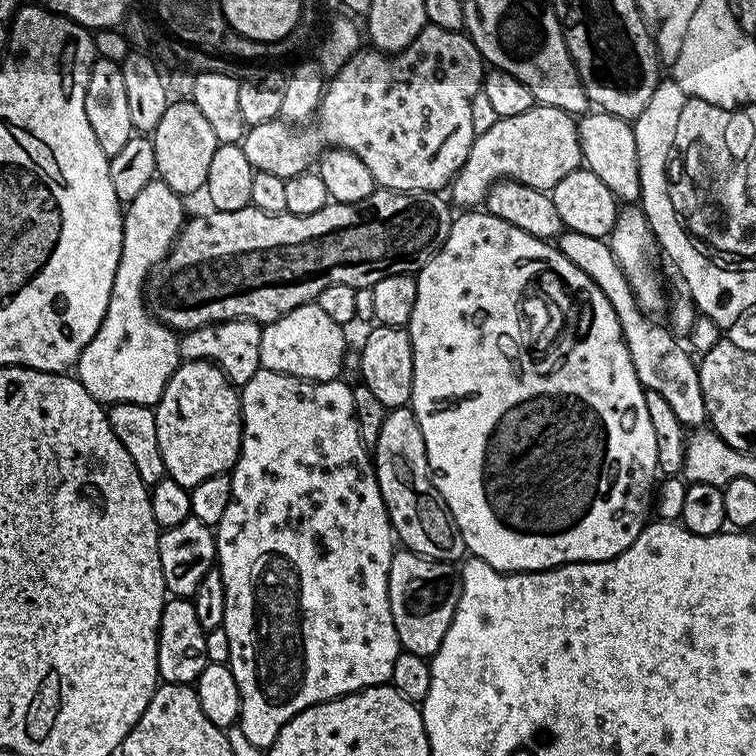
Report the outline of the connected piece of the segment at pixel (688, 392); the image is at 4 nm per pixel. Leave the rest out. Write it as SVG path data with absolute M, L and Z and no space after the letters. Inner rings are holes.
M563 231L558 237L558 247L578 270L582 270L610 298L614 306L614 314L618 314L618 322L622 326L622 334L626 342L626 350L630 350L630 362L634 362L634 374L638 374L640 384L645 390L654 394L662 394L674 410L674 418L684 425L685 429L696 430L707 421L708 411L702 398L702 382L700 370L695 359L688 357L688 352L679 344L681 342L667 327L655 324L653 317L638 306L638 298L634 298L634 290L630 290L630 282L626 282L626 274L622 274L622 266L614 258L611 247L604 240L590 238L590 234Z

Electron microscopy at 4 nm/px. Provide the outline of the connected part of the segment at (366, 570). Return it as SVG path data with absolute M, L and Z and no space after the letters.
M260 367L254 374L254 378L250 378L250 382L246 382L239 389L240 413L242 414L242 442L240 443L238 462L232 467L230 473L232 477L230 506L226 506L226 514L222 514L222 522L215 525L214 528L216 533L216 564L218 565L218 571L222 574L222 582L226 586L226 610L224 611L222 627L226 630L226 638L230 638L230 658L227 665L232 669L234 682L238 682L238 690L242 698L238 727L242 730L242 734L246 734L248 741L254 742L254 746L265 750L272 745L274 738L278 738L282 726L286 726L286 722L290 722L290 718L294 718L302 710L312 708L316 704L325 704L327 700L335 700L337 696L349 696L351 692L360 692L364 688L378 688L387 685L394 674L394 658L398 658L398 654L402 651L398 630L394 630L394 614L390 614L390 594L388 593L390 562L392 561L394 551L394 545L392 545L392 540L394 544L392 520L388 517L388 507L384 505L384 499L376 481L376 469L373 457L370 455L369 445L367 448L364 445L363 438L360 437L360 420L356 417L356 396L352 393L351 386L343 384L342 381L343 379L340 378L335 380L304 380L301 376L291 376L290 374L282 374L281 372L266 370Z

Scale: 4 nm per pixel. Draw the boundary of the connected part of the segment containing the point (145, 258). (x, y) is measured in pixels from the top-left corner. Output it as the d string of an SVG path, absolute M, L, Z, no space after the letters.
M157 178L143 187L142 191L138 193L138 198L134 198L126 205L126 211L124 212L124 233L122 234L122 254L118 258L118 270L114 274L114 286L110 290L110 302L106 306L106 314L102 318L102 326L98 326L94 338L90 338L90 342L84 347L82 354L78 357L74 365L74 375L76 379L80 381L82 387L84 387L95 400L99 400L100 403L105 406L121 404L122 402L134 402L135 404L146 404L149 406L156 405L162 398L162 394L166 390L168 380L174 374L174 370L182 362L180 358L180 341L177 333L169 328L167 324L157 320L148 310L148 305L146 303L146 285L149 276L152 275L152 269L155 268L157 264L161 264L161 262L164 261L164 257L168 255L168 252L172 248L172 243L176 240L176 235L180 233L180 229L183 228L186 223L184 204L185 201L178 193L174 190L170 190L170 186L166 186L163 180Z

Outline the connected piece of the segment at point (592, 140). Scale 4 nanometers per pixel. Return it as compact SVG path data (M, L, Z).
M592 110L579 117L576 129L580 135L580 149L584 155L583 167L602 178L602 186L606 186L606 190L610 190L617 201L639 201L638 142L635 127L629 121L609 112Z

